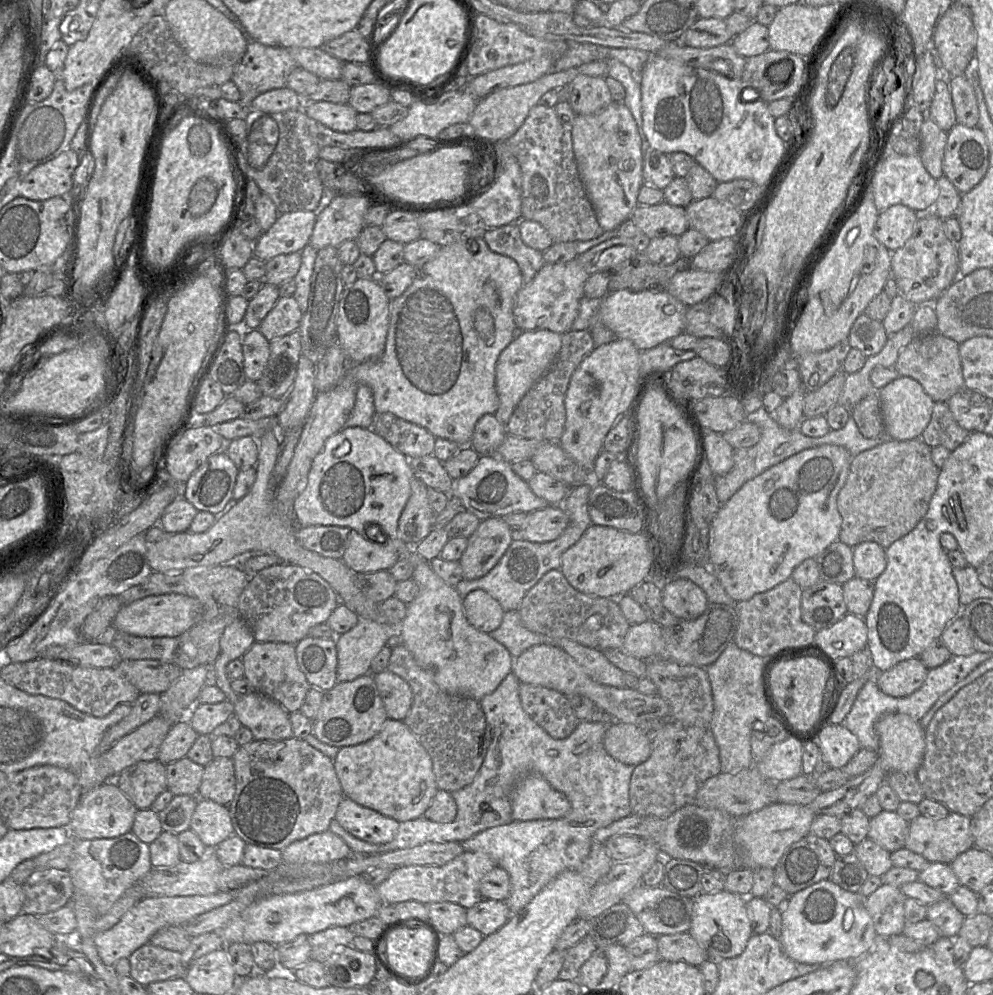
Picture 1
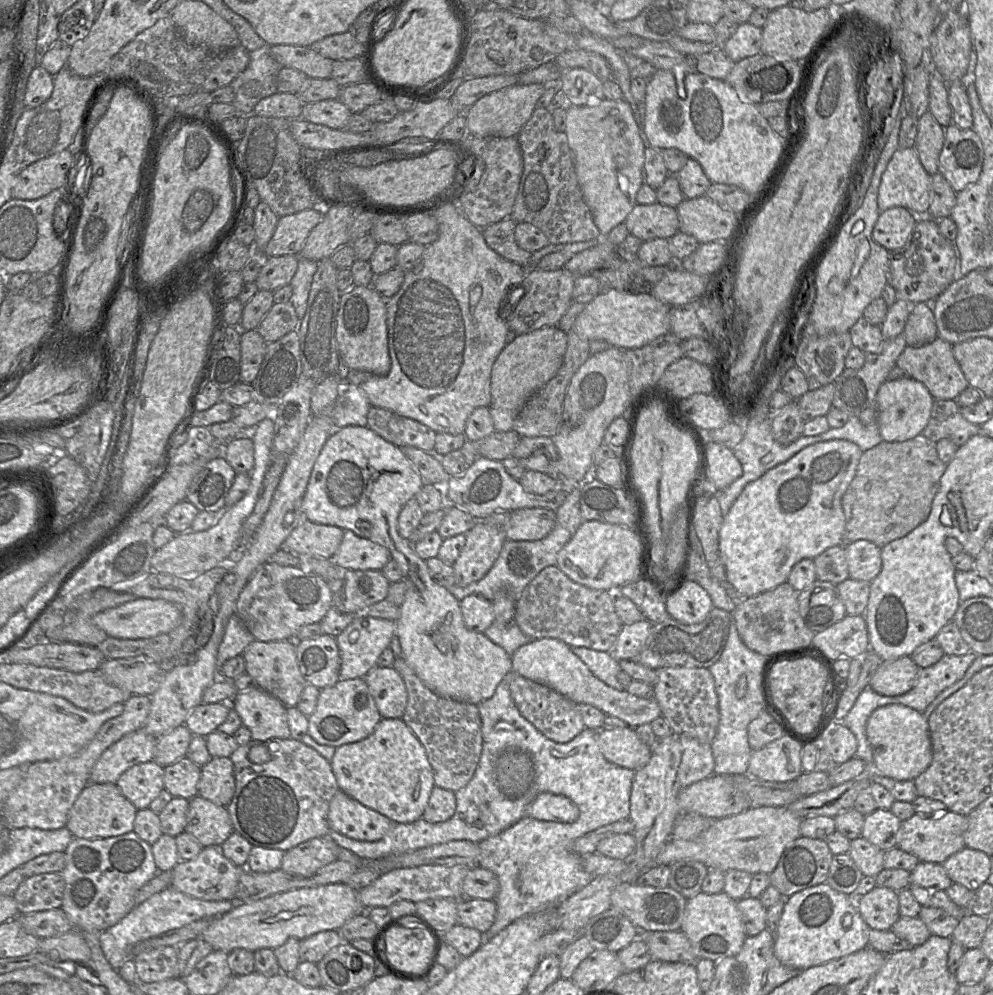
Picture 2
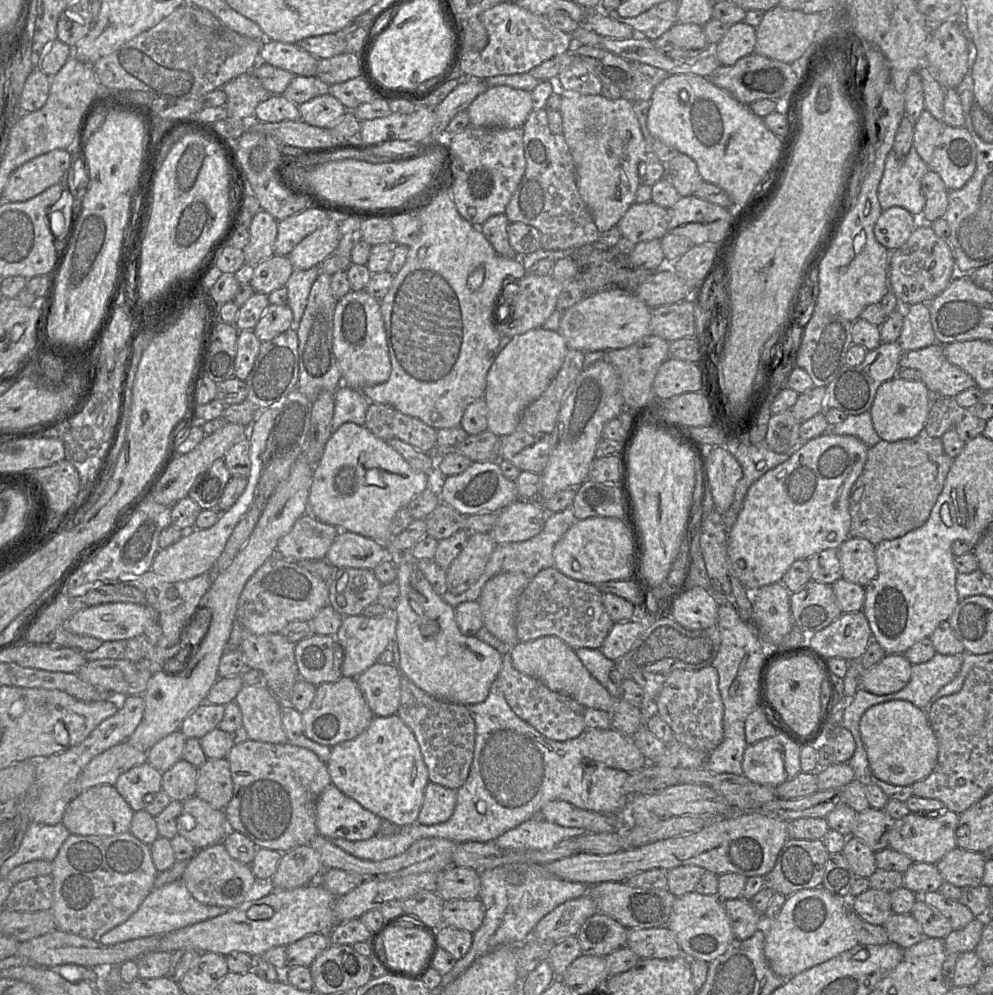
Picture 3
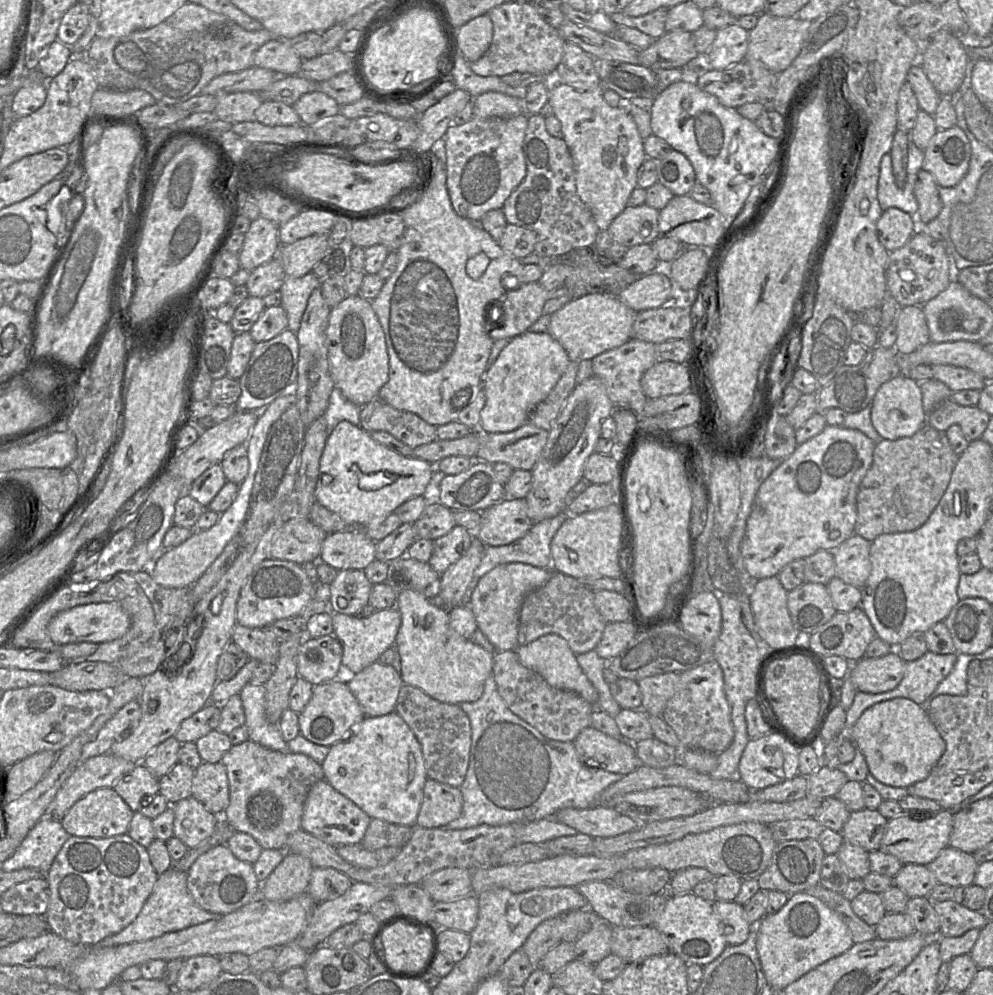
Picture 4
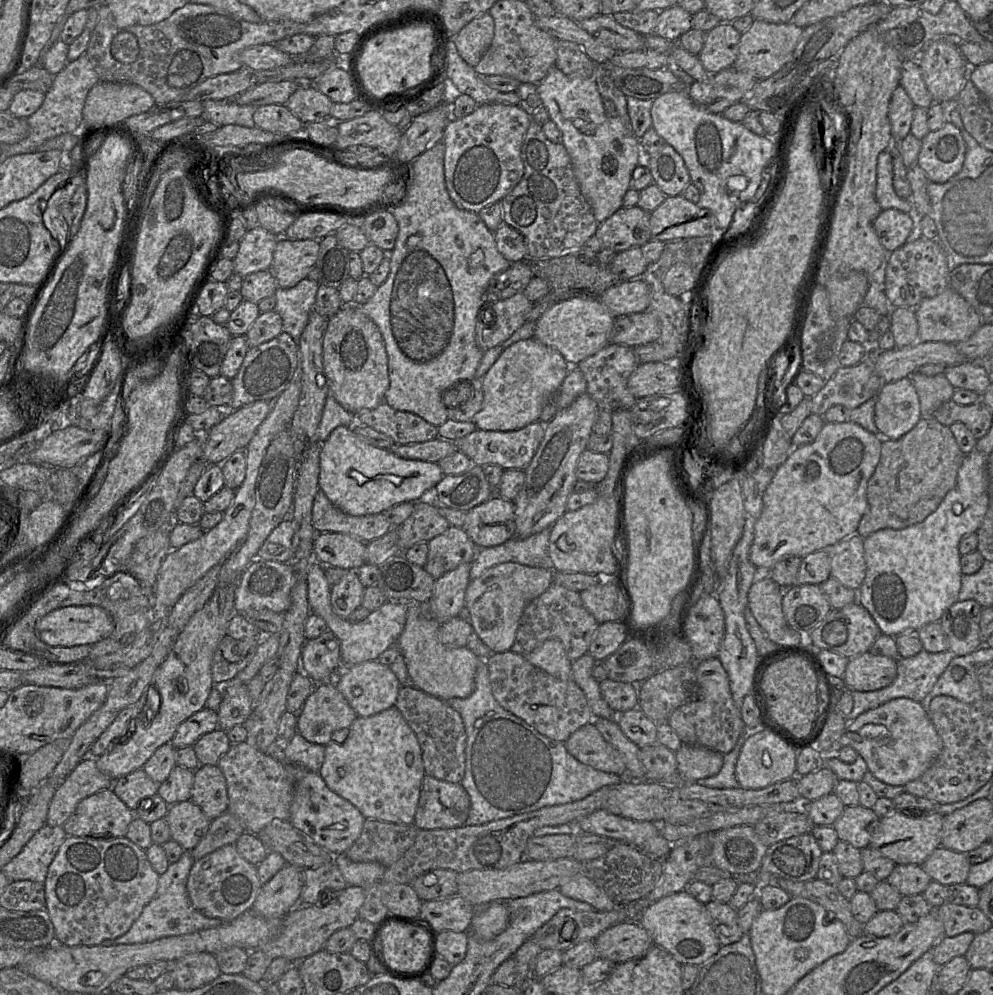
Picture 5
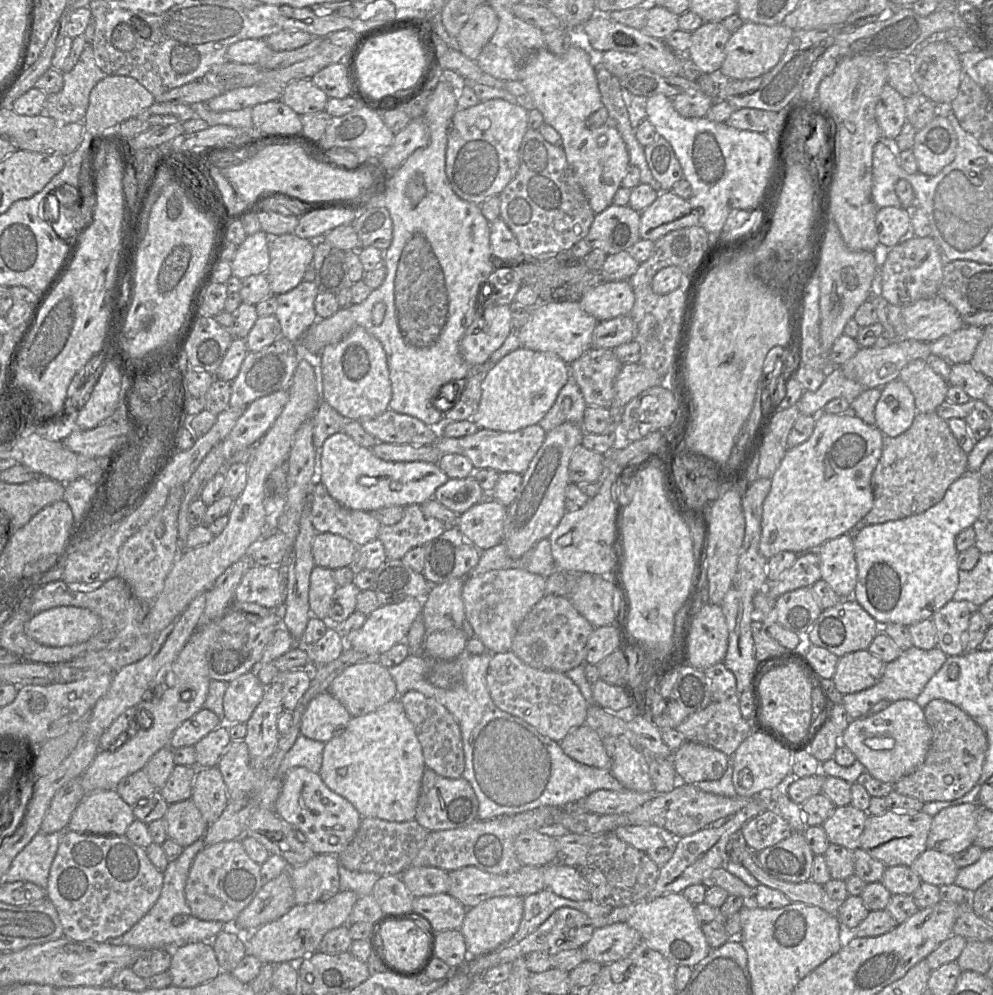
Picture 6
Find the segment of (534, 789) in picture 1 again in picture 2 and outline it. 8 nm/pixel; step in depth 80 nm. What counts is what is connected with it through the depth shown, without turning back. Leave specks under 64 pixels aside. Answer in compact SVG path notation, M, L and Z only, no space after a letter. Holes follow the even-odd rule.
M549 792L538 794L526 810L526 816L560 823L575 822L579 815L578 807L568 797Z

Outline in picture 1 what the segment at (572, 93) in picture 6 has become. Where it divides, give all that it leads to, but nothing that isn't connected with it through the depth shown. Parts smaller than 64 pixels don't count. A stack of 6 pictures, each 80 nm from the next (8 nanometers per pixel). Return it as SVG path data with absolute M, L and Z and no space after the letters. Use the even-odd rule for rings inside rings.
M613 101L596 114L576 115L571 134L579 177L597 221L604 232L617 229L638 206L638 193L644 184L644 157L636 121L623 102Z

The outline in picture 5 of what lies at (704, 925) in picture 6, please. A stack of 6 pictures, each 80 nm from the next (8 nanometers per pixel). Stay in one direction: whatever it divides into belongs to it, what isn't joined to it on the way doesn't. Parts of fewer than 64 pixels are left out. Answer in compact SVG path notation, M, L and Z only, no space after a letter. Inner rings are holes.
M711 900L705 904L712 921L714 932L721 946L736 943L743 937L743 932L737 924L737 911L727 903Z

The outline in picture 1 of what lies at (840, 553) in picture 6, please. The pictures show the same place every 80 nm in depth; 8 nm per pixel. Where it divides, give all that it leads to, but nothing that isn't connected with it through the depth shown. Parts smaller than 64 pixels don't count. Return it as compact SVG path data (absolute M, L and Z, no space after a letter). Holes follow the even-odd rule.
M863 542L853 548L855 577L875 581L887 565L885 549L875 542Z

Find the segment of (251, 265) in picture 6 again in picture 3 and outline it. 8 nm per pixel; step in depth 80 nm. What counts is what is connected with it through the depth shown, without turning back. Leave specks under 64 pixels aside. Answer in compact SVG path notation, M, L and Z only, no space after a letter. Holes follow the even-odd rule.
M261 210L253 216L249 226L250 240L242 249L245 263L257 265L272 257L278 233L278 221L267 211Z

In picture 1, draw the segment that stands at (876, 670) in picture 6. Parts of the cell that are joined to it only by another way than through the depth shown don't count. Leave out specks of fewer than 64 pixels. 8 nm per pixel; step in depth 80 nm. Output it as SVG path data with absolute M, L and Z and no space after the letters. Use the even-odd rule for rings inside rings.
M918 657L903 660L883 672L875 671L879 689L892 697L906 697L918 690L926 680L928 669Z

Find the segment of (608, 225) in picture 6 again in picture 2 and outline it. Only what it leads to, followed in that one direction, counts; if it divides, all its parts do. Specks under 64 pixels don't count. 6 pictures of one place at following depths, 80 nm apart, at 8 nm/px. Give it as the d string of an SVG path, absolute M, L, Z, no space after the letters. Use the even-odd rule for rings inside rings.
M636 204L624 224L629 234L642 241L669 239L680 231L676 208L661 204Z

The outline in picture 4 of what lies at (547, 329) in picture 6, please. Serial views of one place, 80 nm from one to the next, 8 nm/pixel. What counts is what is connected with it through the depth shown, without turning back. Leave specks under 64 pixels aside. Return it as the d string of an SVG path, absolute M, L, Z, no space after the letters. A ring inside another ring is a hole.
M592 293L573 298L551 314L548 333L566 350L570 361L592 360L605 351L620 347L632 338L636 313L623 304L618 296Z

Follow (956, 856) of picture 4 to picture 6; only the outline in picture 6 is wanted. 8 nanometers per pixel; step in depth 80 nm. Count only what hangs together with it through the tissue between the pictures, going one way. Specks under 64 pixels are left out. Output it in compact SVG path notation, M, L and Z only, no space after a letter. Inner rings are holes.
M926 849L910 867L922 882L938 887L953 884L960 869L952 855L935 849Z

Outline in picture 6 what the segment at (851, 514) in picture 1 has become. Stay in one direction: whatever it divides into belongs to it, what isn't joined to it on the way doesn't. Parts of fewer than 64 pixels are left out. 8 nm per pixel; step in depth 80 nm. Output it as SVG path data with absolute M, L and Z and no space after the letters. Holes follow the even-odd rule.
M936 412L917 413L911 426L897 437L884 436L882 454L871 476L873 506L861 526L882 524L925 512L944 497L947 489L967 471L968 454L959 446L947 421Z

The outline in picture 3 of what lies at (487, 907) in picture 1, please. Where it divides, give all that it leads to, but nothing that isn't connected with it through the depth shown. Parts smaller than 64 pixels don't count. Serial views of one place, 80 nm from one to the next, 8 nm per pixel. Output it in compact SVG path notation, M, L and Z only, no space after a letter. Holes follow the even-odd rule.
M478 898L443 902L443 925L474 933L483 923L484 917L485 908Z

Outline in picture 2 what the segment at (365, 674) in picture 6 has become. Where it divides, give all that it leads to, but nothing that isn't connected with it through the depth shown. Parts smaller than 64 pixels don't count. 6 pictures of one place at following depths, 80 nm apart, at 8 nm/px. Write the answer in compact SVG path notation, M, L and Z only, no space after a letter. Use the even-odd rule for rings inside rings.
M373 667L364 677L382 718L402 718L408 693L401 675L391 667Z

